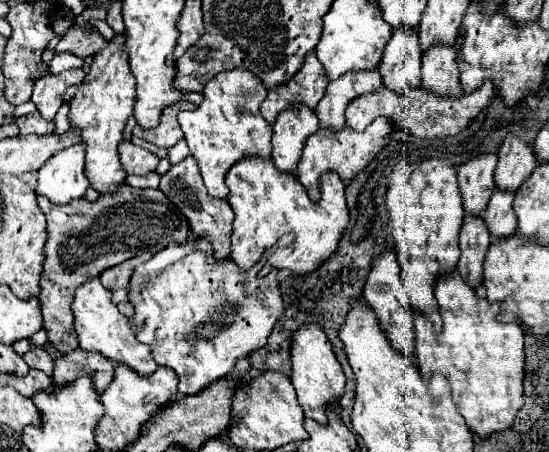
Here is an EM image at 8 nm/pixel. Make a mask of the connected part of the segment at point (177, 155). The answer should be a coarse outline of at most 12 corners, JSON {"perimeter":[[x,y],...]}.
{"perimeter":[[185,140],[169,148],[169,162],[179,164],[189,156]]}

